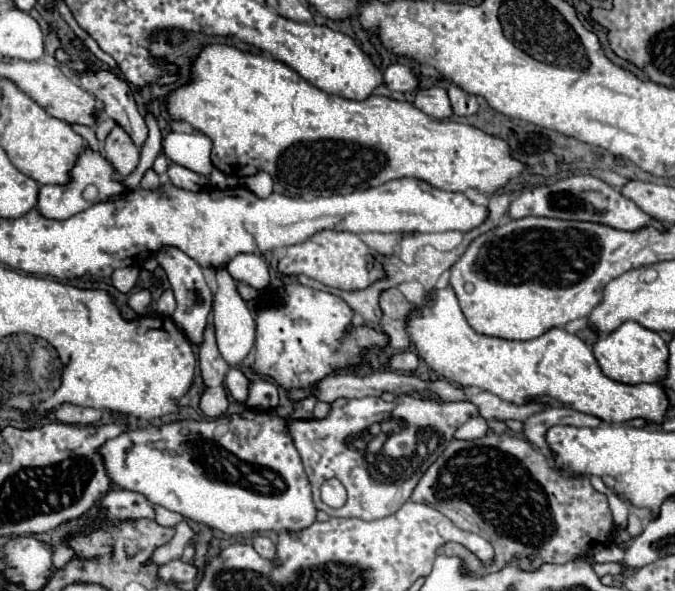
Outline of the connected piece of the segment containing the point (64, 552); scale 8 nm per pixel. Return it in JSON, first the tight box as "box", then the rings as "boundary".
{"box":[53,545,77,569],"boundary":[[[59,545],[59,547],[55,547],[55,553],[53,553],[53,565],[55,565],[55,569],[61,569],[61,567],[65,567],[75,557],[77,555],[75,555],[75,551],[71,547]]]}

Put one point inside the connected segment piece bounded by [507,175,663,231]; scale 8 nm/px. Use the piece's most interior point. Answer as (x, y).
(584, 198)

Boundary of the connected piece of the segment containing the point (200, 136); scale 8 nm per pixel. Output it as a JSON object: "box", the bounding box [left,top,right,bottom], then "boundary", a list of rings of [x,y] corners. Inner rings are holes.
{"box":[163,133,211,175],"boundary":[[[167,133],[163,139],[163,153],[177,165],[195,173],[209,175],[211,165],[211,139],[205,133]]]}

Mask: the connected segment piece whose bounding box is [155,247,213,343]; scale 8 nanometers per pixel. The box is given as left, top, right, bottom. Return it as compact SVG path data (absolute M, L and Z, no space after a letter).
M163 247L157 255L155 255L157 263L165 269L167 273L167 279L169 279L169 285L171 289L175 291L175 299L177 299L177 309L173 313L173 321L177 323L179 329L185 331L185 335L189 337L189 341L193 343L201 343L203 341L203 329L207 325L207 317L209 317L209 311L211 311L211 305L213 305L213 293L209 291L205 279L203 279L203 273L201 273L201 267L189 257L185 255L181 249L177 247Z

